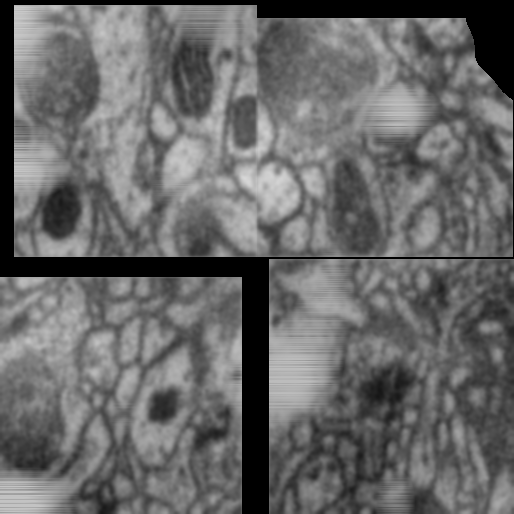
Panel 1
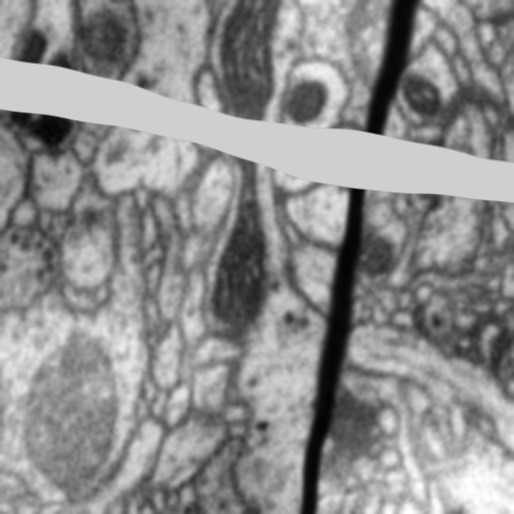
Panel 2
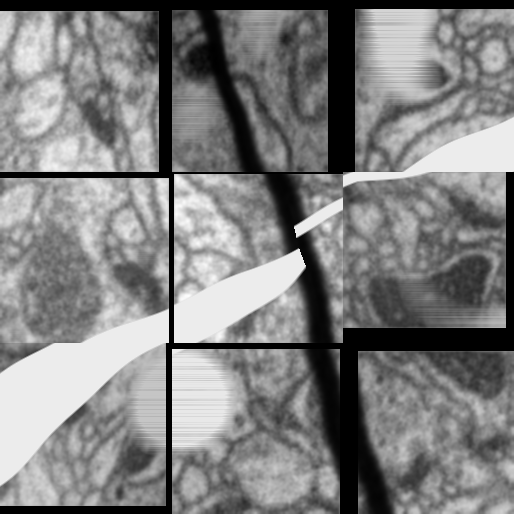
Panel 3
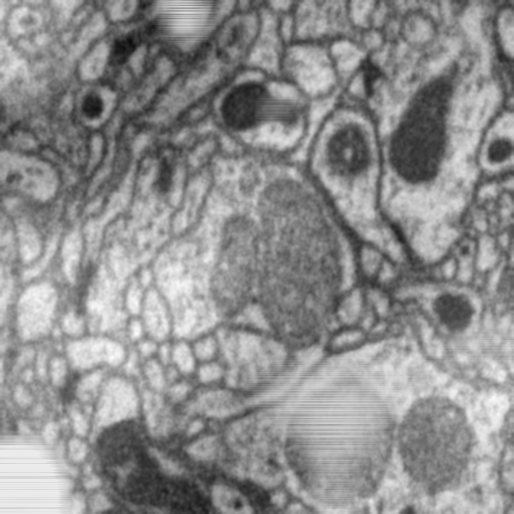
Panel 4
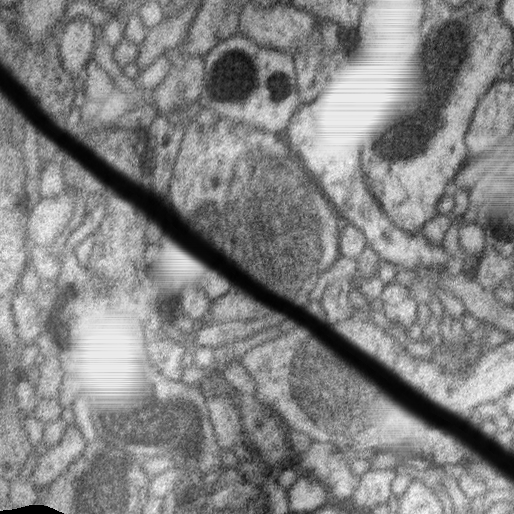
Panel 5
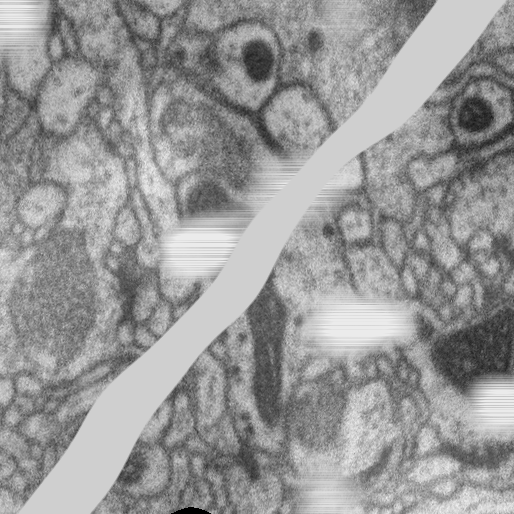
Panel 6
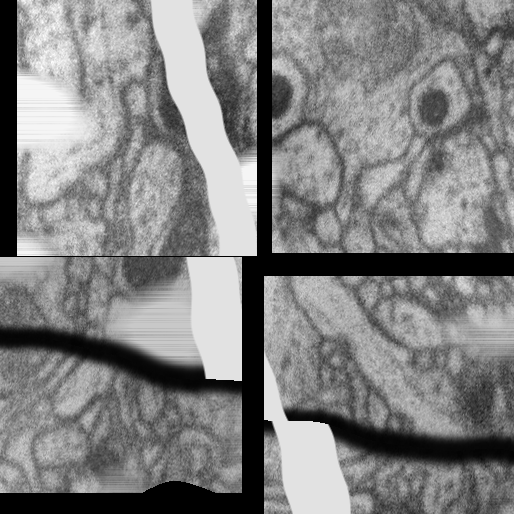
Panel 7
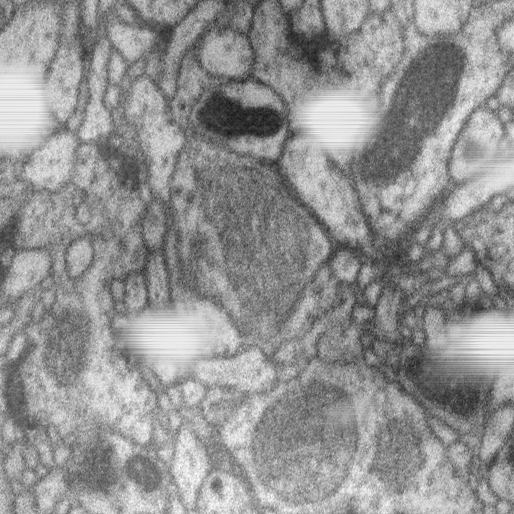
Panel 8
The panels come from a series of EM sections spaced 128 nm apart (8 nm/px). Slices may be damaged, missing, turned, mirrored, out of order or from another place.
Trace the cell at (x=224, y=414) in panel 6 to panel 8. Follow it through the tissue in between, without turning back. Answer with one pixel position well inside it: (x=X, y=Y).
(x=192, y=463)

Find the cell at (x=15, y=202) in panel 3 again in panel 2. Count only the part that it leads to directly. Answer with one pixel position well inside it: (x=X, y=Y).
(x=88, y=255)

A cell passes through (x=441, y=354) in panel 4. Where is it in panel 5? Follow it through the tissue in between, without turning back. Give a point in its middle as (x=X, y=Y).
(x=401, y=309)

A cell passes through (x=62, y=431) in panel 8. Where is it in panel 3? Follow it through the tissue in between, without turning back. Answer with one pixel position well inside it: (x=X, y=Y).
(x=71, y=311)

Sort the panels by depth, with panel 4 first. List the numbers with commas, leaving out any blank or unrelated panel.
4, 5, 8, 3, 6, 7, 2, 1

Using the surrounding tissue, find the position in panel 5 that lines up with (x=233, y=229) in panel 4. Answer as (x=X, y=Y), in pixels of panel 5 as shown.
(x=205, y=212)

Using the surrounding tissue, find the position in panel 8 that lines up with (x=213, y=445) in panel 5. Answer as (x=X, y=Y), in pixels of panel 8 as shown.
(x=177, y=512)

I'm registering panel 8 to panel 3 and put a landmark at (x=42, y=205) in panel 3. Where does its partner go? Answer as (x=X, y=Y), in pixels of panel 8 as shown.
(x=65, y=261)

